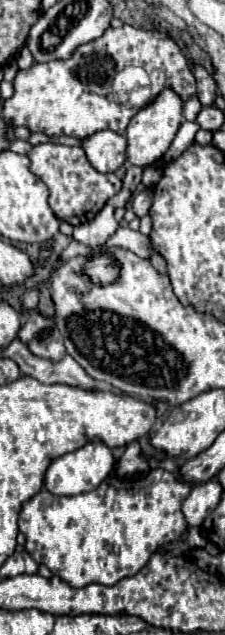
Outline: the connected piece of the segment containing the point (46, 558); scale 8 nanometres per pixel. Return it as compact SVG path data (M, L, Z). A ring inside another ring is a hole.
M150 469L142 475L142 479L122 479L112 473L94 491L72 497L58 497L42 489L32 499L22 503L18 529L26 537L26 551L32 559L36 563L44 563L70 587L80 589L90 583L114 585L124 577L136 575L148 563L152 553L184 535L188 523L182 515L182 501L188 497L190 489L192 487L188 483L176 481L176 477L164 469Z

